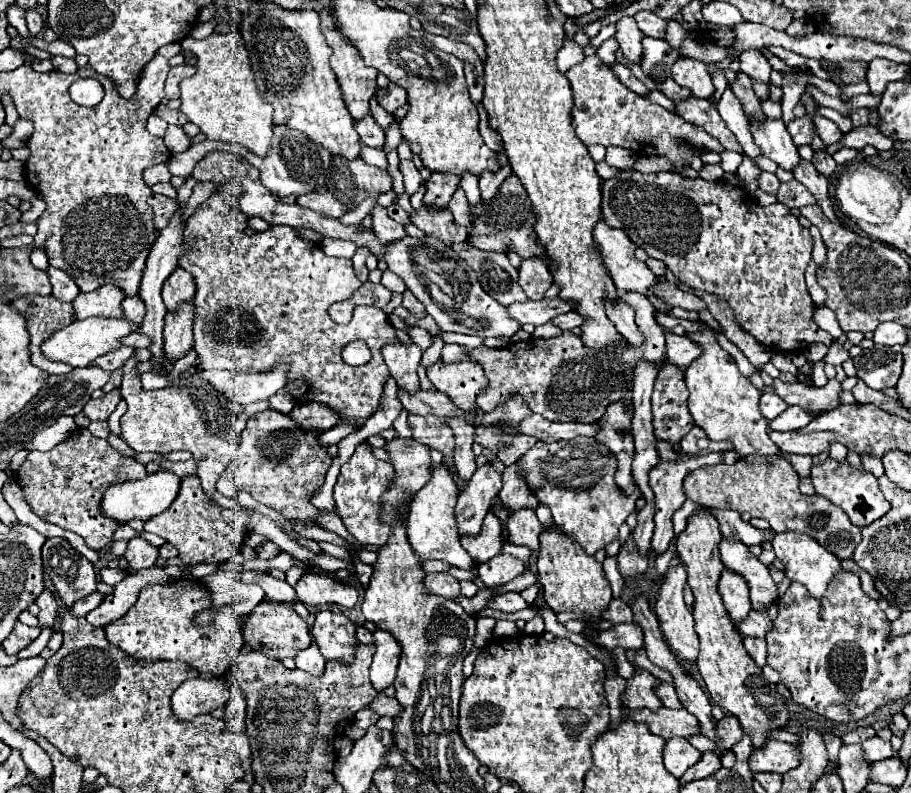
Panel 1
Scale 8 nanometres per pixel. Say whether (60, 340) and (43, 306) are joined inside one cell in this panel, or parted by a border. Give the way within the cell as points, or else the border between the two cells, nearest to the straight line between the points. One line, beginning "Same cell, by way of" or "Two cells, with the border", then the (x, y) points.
Two cells, with the border (74, 320), (70, 325), (64, 326), (63, 329), (56, 330), (55, 333), (47, 337), (39, 345), (40, 352), (49, 361), (63, 362), (74, 368)

